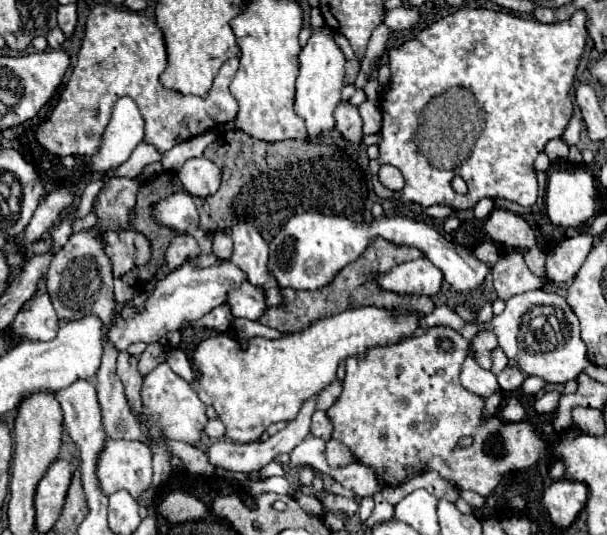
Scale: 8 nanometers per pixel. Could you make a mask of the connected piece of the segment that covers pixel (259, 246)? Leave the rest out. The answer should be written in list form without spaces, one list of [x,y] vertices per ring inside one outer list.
[[[237,222],[231,226],[231,238],[235,244],[231,262],[247,274],[251,284],[265,288],[269,306],[279,306],[281,292],[267,270],[267,242],[259,234],[257,226],[253,222]]]

